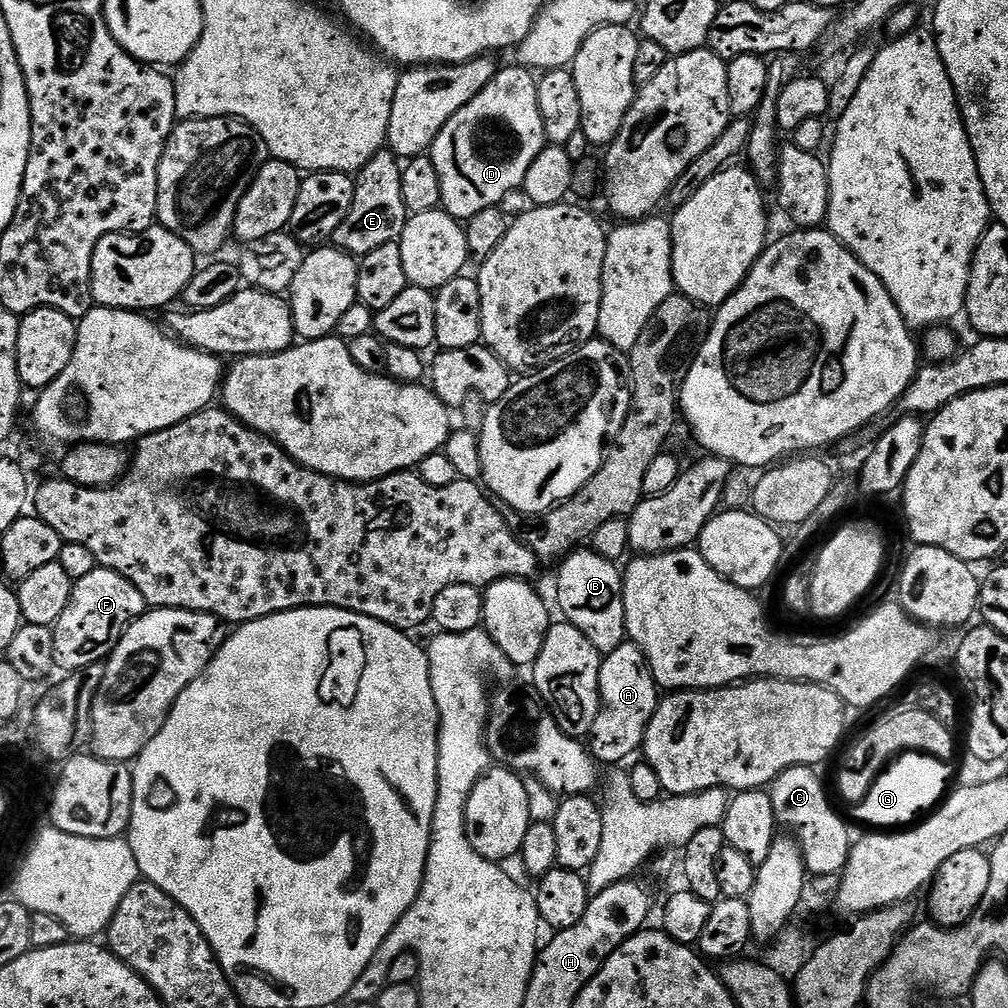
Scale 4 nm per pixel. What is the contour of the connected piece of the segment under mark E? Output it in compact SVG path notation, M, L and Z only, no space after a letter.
M382 150L366 162L360 171L355 173L356 189L354 202L350 206L350 214L334 230L330 238L335 247L341 248L351 256L362 257L370 254L370 250L378 250L378 246L395 244L400 239L404 224L410 213L406 210L406 202L402 202L401 161L390 150Z

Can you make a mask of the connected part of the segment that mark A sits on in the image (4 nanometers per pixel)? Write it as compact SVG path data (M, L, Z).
M625 642L607 653L600 661L600 713L586 740L593 758L601 765L612 764L608 766L623 765L620 764L623 760L631 761L631 756L643 749L650 718L654 718L661 699L656 679L639 646Z

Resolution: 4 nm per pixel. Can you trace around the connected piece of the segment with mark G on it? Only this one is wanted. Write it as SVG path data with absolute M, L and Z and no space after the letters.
M902 748L890 755L892 762L886 762L886 766L878 770L876 778L870 779L870 784L864 792L866 796L858 810L858 816L866 823L876 824L872 826L879 826L884 830L911 825L921 814L935 809L949 791L948 783L952 780L954 766L954 756L936 756L934 760L924 760L922 750Z

